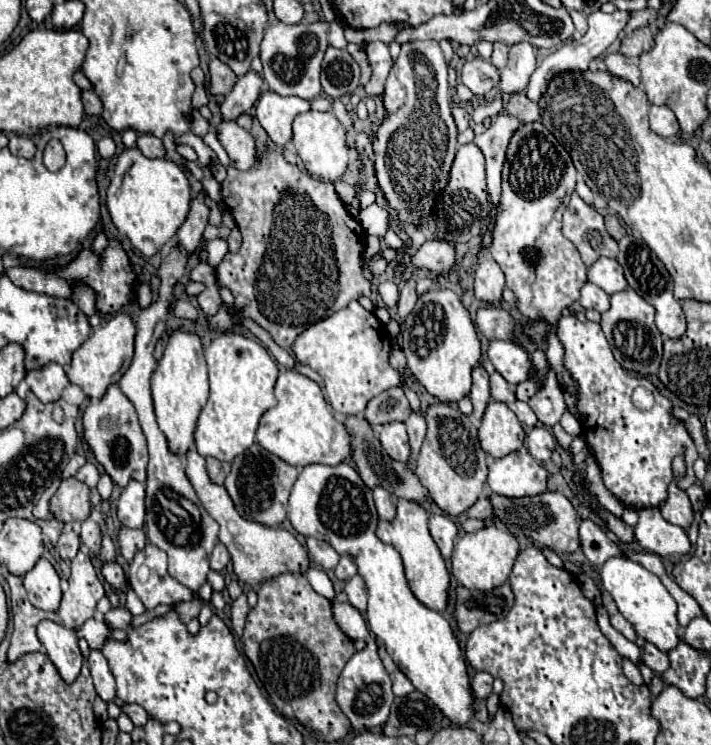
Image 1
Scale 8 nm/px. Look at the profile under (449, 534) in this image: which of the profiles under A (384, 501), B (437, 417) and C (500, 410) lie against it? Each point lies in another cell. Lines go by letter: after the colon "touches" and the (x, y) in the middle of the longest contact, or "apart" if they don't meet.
A: apart
B: touches (446, 514)
C: apart

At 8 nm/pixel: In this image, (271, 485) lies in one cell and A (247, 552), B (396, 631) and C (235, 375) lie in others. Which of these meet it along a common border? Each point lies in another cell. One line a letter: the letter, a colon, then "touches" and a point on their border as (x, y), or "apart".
A: touches (245, 517)
B: touches (289, 494)
C: touches (243, 452)

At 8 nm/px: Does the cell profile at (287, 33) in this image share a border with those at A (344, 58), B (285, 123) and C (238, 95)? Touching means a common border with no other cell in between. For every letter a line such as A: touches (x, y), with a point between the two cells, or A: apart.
A: touches (322, 61)
B: touches (286, 95)
C: touches (262, 78)

